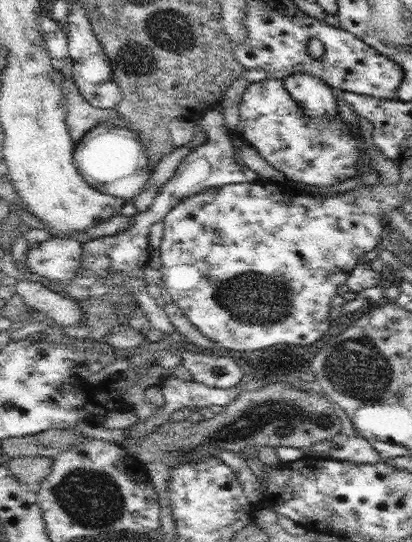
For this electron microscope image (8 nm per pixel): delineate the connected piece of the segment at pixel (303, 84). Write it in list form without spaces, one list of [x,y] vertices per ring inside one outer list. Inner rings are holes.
[[[297,72],[286,78],[288,90],[314,118],[338,118],[340,106],[334,87],[310,72]]]

